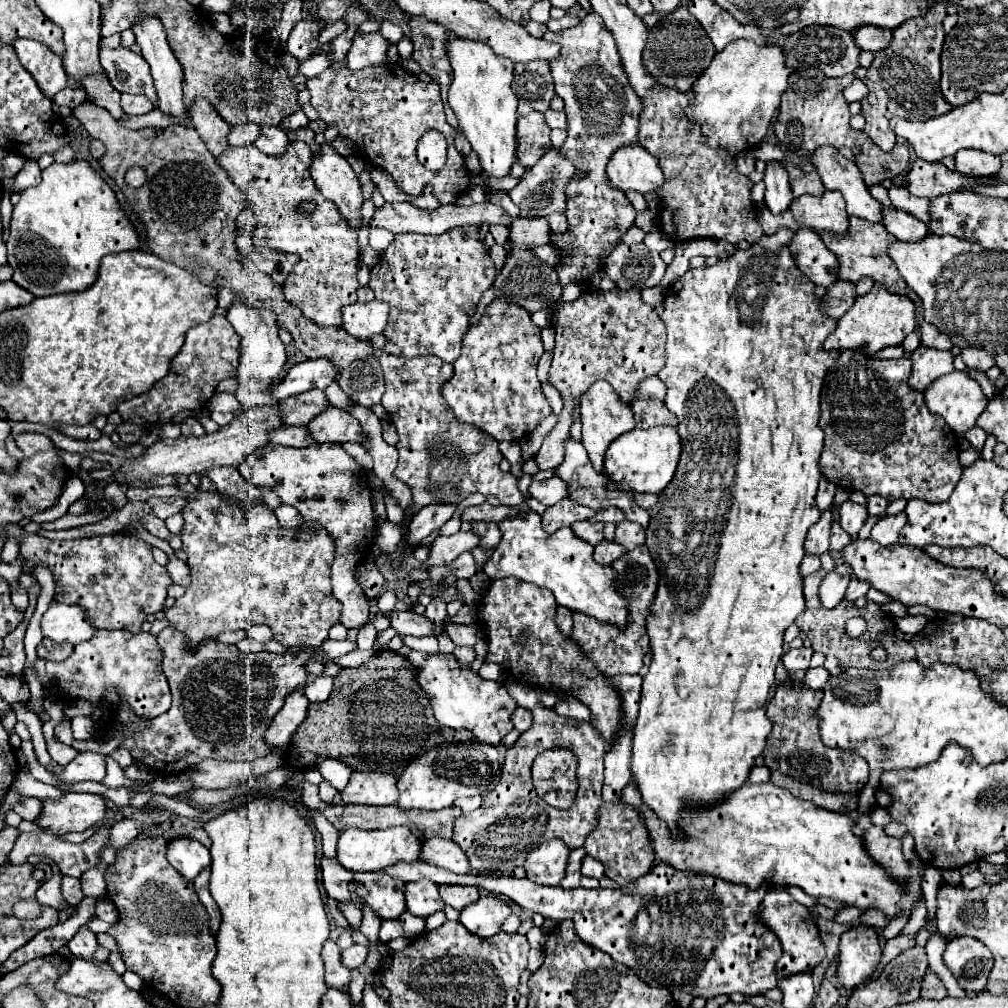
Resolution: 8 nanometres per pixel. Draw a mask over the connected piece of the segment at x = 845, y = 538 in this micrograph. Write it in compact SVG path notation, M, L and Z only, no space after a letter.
M832 507L832 509L834 509L834 525L832 525L830 547L832 547L834 551L842 551L842 549L852 541L852 537L850 537L844 529L840 529L840 525L838 525L838 507Z

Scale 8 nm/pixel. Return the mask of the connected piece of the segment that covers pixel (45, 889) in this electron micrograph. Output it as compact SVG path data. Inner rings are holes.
M49 865L54 872L54 879L50 879L41 885L36 892L36 898L42 905L48 905L54 907L57 911L66 908L69 911L69 915L76 912L76 907L68 905L61 894L61 883L60 883L60 870L57 865Z

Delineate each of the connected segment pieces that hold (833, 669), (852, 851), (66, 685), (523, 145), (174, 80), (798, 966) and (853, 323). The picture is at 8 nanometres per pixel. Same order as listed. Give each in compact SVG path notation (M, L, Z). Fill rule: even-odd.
M818 569L816 573L808 575L804 579L804 597L806 597L806 611L802 613L802 617L798 617L794 623L808 635L810 643L812 643L812 649L822 653L826 657L824 661L824 667L828 669L830 675L838 675L842 671L846 671L848 667L866 667L866 669L888 669L892 663L900 661L900 659L914 659L916 657L916 651L914 647L904 641L904 639L898 639L894 637L894 617L890 617L880 603L868 603L864 609L856 609L850 601L840 601L836 609L824 609L820 605L820 599L818 599L818 587L824 579L824 571ZM854 615L866 615L868 617L868 623L870 625L870 631L864 633L860 639L854 639L850 641L846 635L844 635L844 623L848 617L854 617ZM876 647L884 647L888 651L888 659L886 661L874 661L870 657L870 651L876 649Z
M744 783L714 809L688 809L680 821L680 827L688 835L688 841L682 843L670 841L666 823L640 801L638 791L636 797L624 797L624 801L644 817L656 857L674 869L704 875L714 873L714 877L744 883L750 889L760 887L762 881L768 879L772 887L796 885L812 897L824 895L858 909L878 909L888 921L898 913L912 915L916 905L924 899L920 859L908 861L910 879L906 885L898 885L886 875L886 869L866 853L866 843L860 835L852 833L854 821L848 815L792 797L788 789L776 787L774 783Z
M96 629L92 639L78 643L68 659L56 663L38 657L32 669L44 687L54 683L54 689L64 699L84 699L100 705L102 697L114 689L120 701L128 703L140 719L152 719L170 709L170 689L162 673L160 661L162 649L156 635L152 635L150 631L130 633Z
M540 111L518 119L518 163L532 167L550 149L550 127Z
M142 15L142 19L132 25L132 31L136 35L136 43L142 47L142 57L150 65L152 79L154 79L154 89L158 93L158 107L160 107L160 111L164 111L170 117L186 119L188 117L188 109L184 105L184 93L182 93L182 77L184 77L184 73L182 73L182 67L180 67L178 59L174 57L172 49L168 47L166 31L164 31L162 21L158 21L158 17Z
M772 889L770 893L766 893L766 897L760 905L760 917L778 935L782 949L784 949L782 957L776 963L778 977L786 977L786 973L812 971L826 957L826 949L824 949L820 931L816 927L814 915L810 913L808 907L794 901L784 889Z
M874 285L866 295L858 297L854 307L838 319L838 329L830 333L824 341L826 349L856 349L860 353L872 355L884 347L902 345L904 337L910 335L918 325L916 305L902 295L890 293L880 285Z

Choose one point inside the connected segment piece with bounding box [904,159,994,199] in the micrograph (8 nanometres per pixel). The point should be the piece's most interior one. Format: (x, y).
(925, 179)

